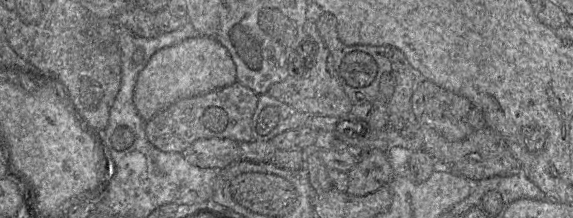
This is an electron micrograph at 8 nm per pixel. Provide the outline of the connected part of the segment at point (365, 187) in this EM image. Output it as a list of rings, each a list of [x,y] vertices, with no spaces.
[[[373,149],[362,152],[356,165],[348,172],[347,193],[365,196],[390,183],[394,171],[386,152]]]

